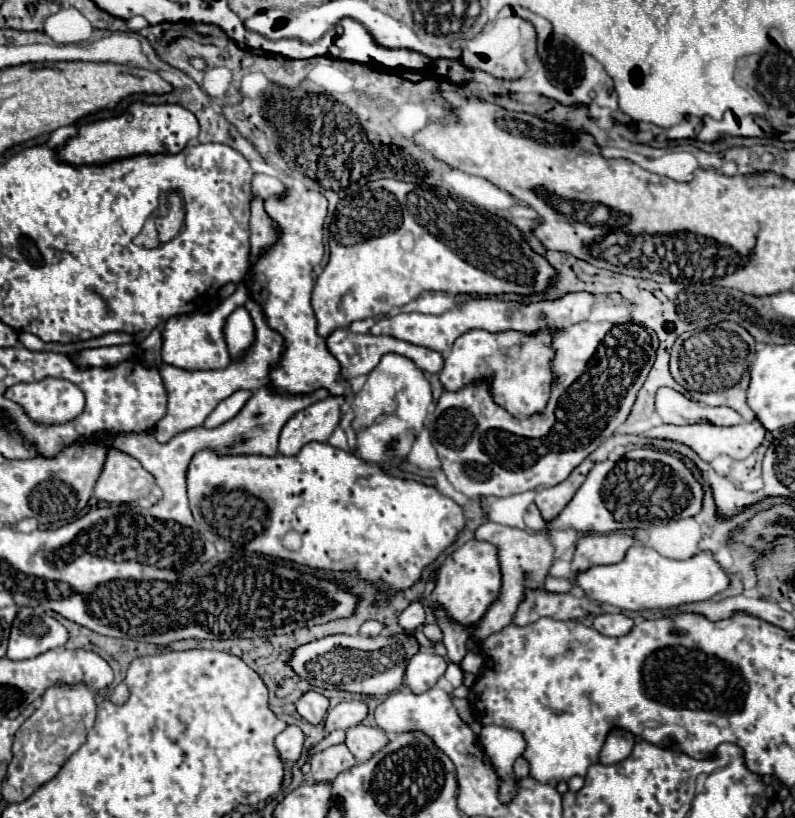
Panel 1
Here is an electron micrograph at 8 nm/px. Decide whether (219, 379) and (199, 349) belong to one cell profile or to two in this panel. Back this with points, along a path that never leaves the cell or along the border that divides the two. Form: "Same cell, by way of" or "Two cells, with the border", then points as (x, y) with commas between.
Two cells, with the border (162, 363), (182, 368), (183, 370), (197, 371), (225, 369), (232, 361)

